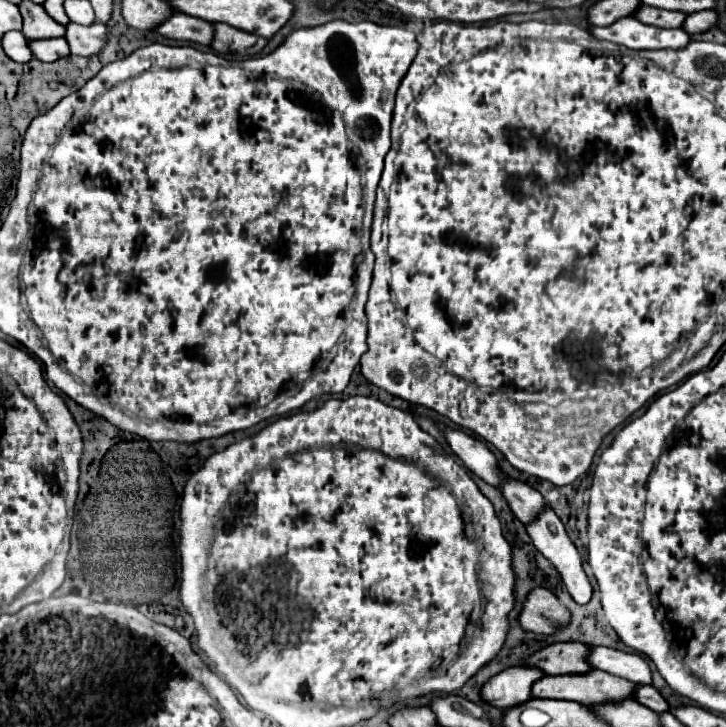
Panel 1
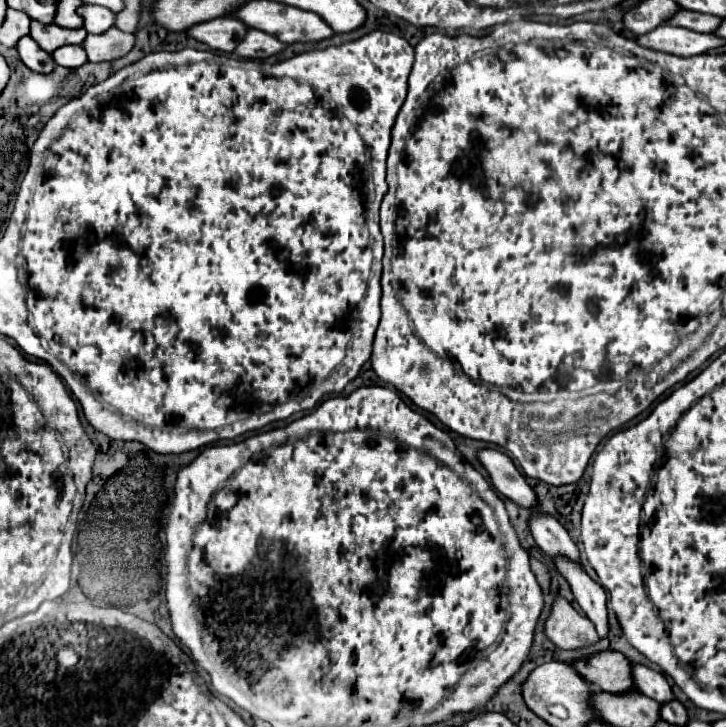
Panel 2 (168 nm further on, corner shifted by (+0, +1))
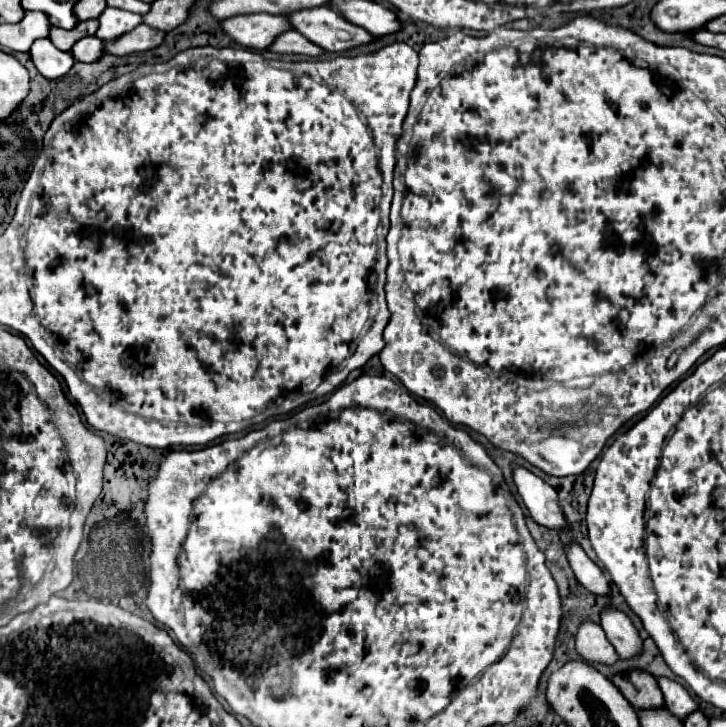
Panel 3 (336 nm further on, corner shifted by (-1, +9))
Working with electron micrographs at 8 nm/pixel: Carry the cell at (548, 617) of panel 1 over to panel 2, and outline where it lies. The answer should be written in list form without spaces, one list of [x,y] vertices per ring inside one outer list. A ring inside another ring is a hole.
[[[562,596],[554,598],[550,616],[546,618],[546,624],[544,624],[544,632],[558,648],[564,648],[564,650],[598,642],[594,624],[586,616],[578,614],[570,606],[570,602]]]

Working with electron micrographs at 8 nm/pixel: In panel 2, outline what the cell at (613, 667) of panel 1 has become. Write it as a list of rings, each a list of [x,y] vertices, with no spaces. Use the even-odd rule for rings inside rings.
[[[632,664],[632,680],[634,680],[634,686],[636,686],[642,694],[646,694],[646,696],[658,700],[660,704],[674,698],[672,688],[670,688],[670,684],[666,682],[664,674],[656,672],[656,670],[652,670],[652,668],[644,666],[644,664]]]

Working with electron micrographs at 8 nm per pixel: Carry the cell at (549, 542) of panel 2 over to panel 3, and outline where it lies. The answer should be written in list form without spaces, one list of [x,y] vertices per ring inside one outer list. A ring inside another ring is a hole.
[[[573,542],[567,548],[567,558],[569,564],[577,576],[577,580],[595,596],[605,596],[611,598],[611,588],[609,588],[609,580],[605,578],[605,574],[601,572],[601,568],[589,560],[589,556],[583,552],[583,548]]]

